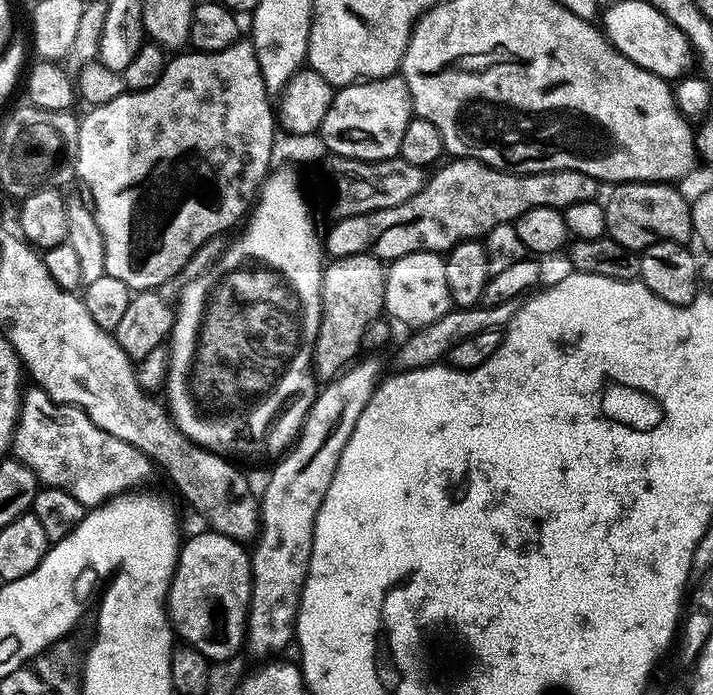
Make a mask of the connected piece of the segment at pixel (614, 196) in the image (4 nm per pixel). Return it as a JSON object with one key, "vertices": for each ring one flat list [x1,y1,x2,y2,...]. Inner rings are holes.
{"vertices":[[620,182,603,201,607,235,633,250,643,250,654,242,673,240,687,245,693,239,689,197,668,182]]}

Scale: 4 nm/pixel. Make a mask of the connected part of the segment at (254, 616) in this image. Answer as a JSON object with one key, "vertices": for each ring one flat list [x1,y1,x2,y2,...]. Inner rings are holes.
{"vertices":[[357,359,317,391,295,445,275,461,276,469,268,476,264,496,262,492,259,497,260,530,257,548,250,552,252,597,246,629,247,651,256,656,275,657,272,656,275,652,293,643,300,595,314,546,316,515,326,498,326,490,330,490,330,482,334,482,342,450,350,442,350,434,382,376,378,361,364,359]]}

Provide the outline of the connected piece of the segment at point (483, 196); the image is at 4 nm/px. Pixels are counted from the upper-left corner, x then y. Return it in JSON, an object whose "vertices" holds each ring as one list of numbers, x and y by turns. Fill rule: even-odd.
{"vertices":[[453,159,452,164,445,163,437,167,425,179,424,188,414,198,402,202,402,206,394,206,390,210,374,210,370,214,357,216,341,216,336,225,326,232,326,252,329,257,349,256,371,252,378,259,391,262,404,255,415,252,447,253,461,240,480,240,488,235,494,226,510,224,517,220,526,210,534,206,550,206,561,210,570,207,574,202,586,202,597,199,598,181,590,174,582,174,578,170,558,170,557,172,500,172,482,163,481,160]]}

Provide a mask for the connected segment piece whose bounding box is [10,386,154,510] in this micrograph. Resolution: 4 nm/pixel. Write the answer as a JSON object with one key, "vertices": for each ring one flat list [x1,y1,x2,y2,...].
{"vertices":[[41,388,29,389,20,402,20,418,12,434,10,452,36,475,41,485,66,490,66,494,74,494,85,509,91,510,125,490,135,489,151,474,153,461,130,442,106,434,81,408,55,404]]}

